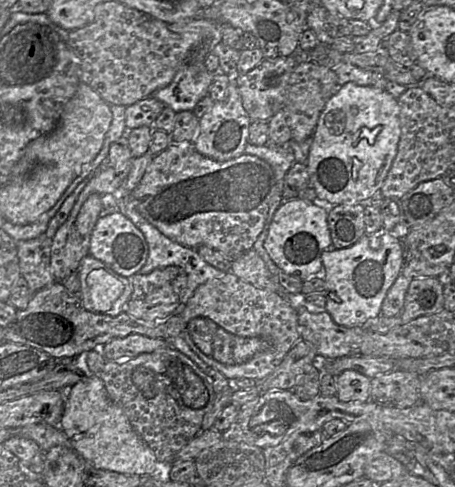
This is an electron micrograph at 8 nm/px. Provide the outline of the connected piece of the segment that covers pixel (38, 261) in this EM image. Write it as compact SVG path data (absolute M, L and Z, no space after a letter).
M45 234L17 242L20 274L27 281L32 293L56 281L50 267L51 246L52 238Z

